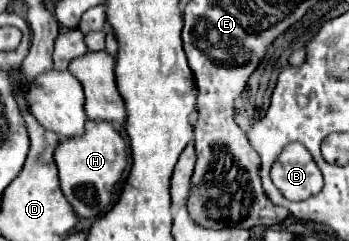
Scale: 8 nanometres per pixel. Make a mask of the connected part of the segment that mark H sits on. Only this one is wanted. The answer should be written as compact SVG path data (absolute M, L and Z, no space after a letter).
M88 120L82 136L62 138L54 150L54 162L58 166L60 188L66 200L72 204L76 216L96 218L106 214L112 206L114 190L126 168L126 144L110 122Z

